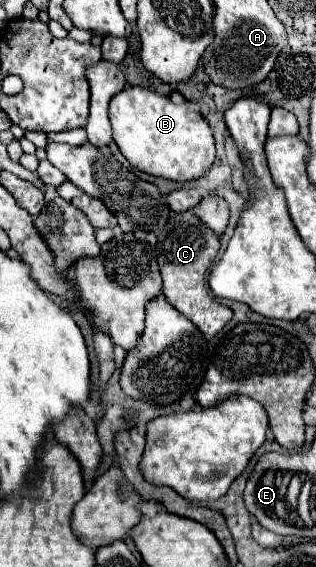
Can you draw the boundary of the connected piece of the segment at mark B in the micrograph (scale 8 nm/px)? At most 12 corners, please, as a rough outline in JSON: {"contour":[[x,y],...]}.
{"contour":[[128,84],[114,142],[146,174],[188,182],[214,162],[190,104]]}

